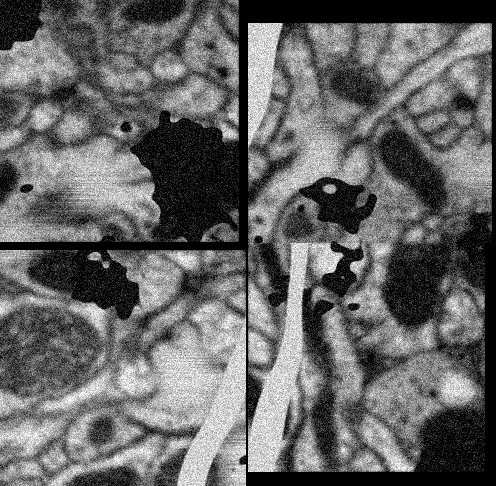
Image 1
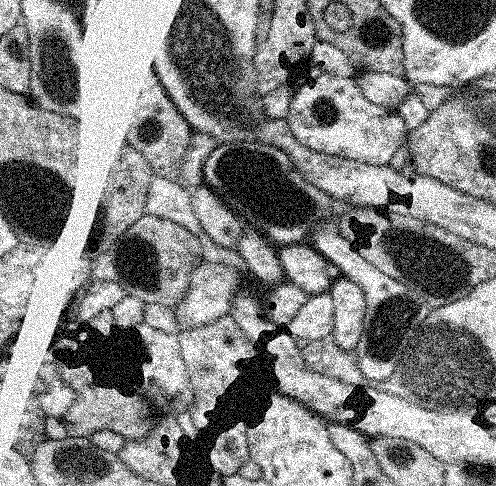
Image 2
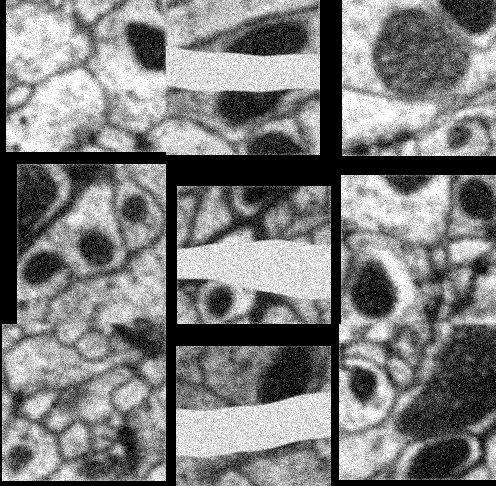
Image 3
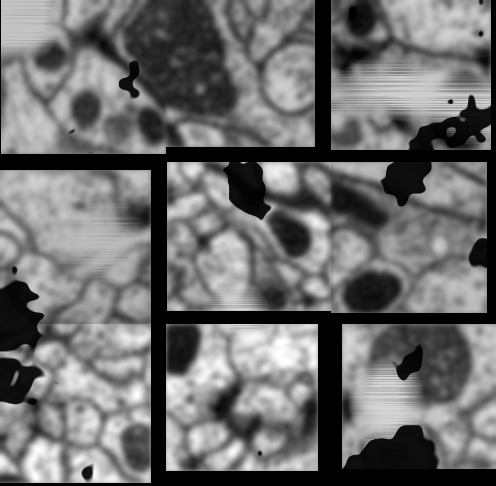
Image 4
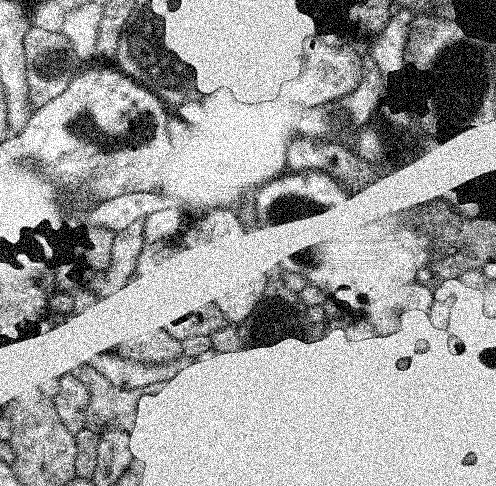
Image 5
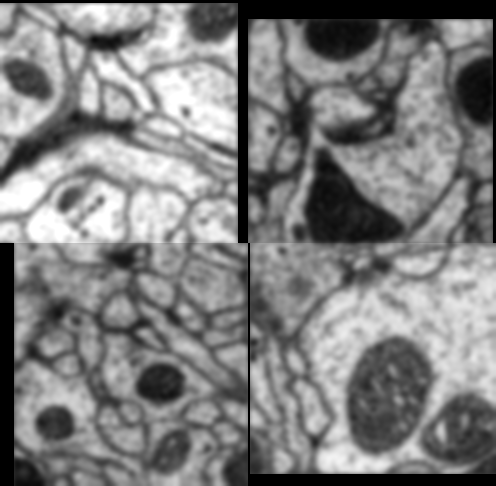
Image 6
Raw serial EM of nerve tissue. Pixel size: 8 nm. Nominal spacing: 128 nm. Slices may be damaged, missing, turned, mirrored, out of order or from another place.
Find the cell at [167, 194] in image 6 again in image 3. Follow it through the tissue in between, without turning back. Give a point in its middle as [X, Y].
[69, 327]

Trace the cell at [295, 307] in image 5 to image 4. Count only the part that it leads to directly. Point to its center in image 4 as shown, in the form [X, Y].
[270, 301]

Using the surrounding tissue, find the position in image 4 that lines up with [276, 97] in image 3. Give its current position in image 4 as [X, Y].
[365, 238]

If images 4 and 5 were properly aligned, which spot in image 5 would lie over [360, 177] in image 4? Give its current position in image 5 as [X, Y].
[363, 174]

